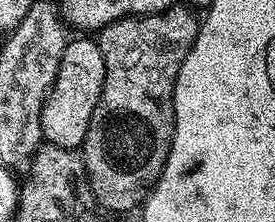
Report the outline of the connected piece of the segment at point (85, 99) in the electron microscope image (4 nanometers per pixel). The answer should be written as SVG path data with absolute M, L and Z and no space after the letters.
M89 36L69 40L59 61L58 74L42 105L41 136L50 146L64 150L77 150L87 136L95 104L101 95L105 79L105 61L100 45Z

